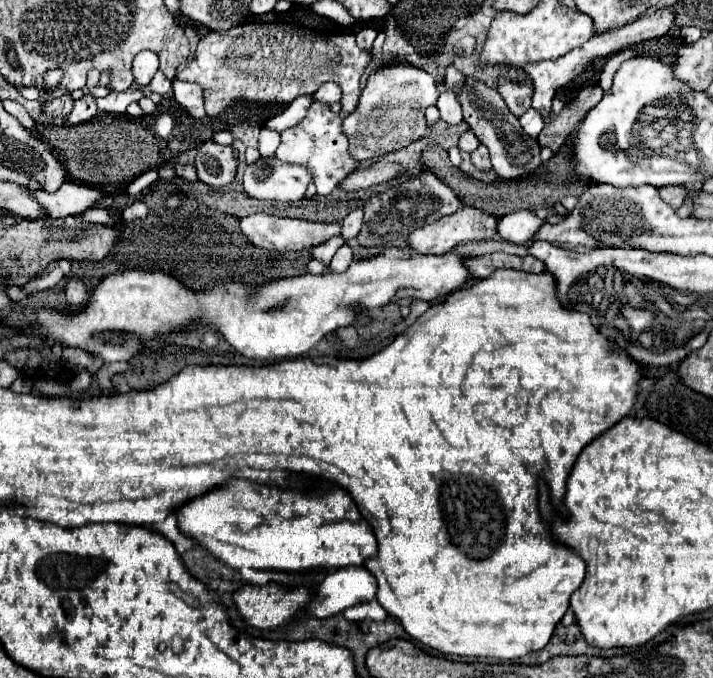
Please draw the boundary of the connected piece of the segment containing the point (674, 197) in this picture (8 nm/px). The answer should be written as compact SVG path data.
M662 186L660 196L674 208L682 206L684 196L686 196L686 186Z

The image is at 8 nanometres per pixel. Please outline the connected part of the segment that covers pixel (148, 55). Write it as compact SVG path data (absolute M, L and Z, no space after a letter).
M142 51L138 53L132 64L135 82L139 85L139 89L157 105L162 98L152 98L152 93L148 85L158 68L158 57L151 51Z

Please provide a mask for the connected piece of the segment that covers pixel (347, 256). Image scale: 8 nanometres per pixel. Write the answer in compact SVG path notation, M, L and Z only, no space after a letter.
M344 244L344 246L336 252L336 256L332 258L332 262L330 262L330 270L334 270L334 272L344 272L344 270L350 266L352 260L354 260L354 256L352 256L352 248L350 248L348 244Z

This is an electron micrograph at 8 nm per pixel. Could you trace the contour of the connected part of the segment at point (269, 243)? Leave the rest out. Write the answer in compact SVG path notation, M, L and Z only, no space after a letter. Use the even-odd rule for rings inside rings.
M250 214L240 220L242 232L248 236L248 240L264 250L276 250L276 252L298 252L304 248L312 248L318 244L324 244L330 236L340 234L338 224L322 224L322 222L306 222L306 220L292 220L292 218L278 218L270 214Z

